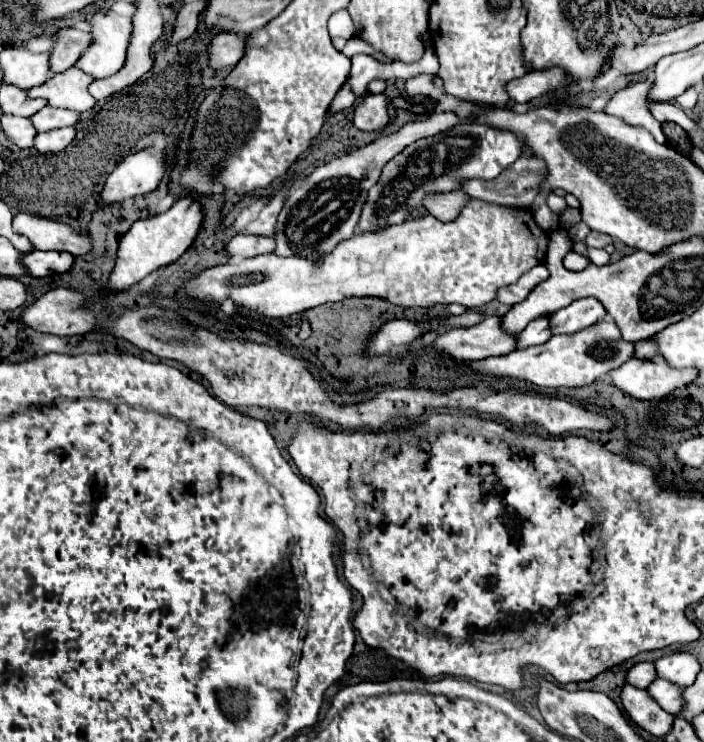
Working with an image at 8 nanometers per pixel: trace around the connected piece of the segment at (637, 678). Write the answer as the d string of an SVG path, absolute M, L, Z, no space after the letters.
M636 663L626 673L626 683L634 685L634 687L640 687L640 689L646 689L648 683L652 683L654 679L656 679L654 663Z

